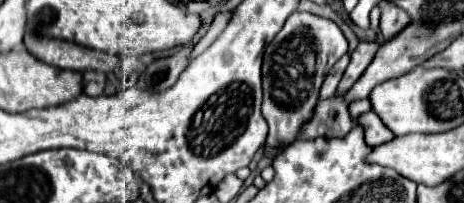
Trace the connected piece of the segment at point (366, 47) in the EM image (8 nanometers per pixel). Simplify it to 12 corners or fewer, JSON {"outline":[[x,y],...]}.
{"outline":[[361,41],[351,53],[337,93],[345,93],[369,67],[377,43]]}

